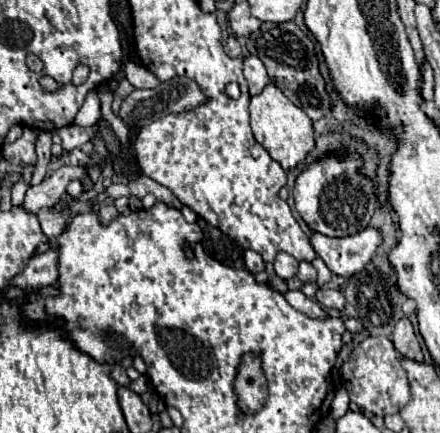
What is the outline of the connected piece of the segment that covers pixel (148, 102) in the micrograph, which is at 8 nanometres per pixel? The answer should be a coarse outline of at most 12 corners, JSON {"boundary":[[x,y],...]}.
{"boundary":[[188,78],[134,90],[118,116],[138,130],[206,98]]}

